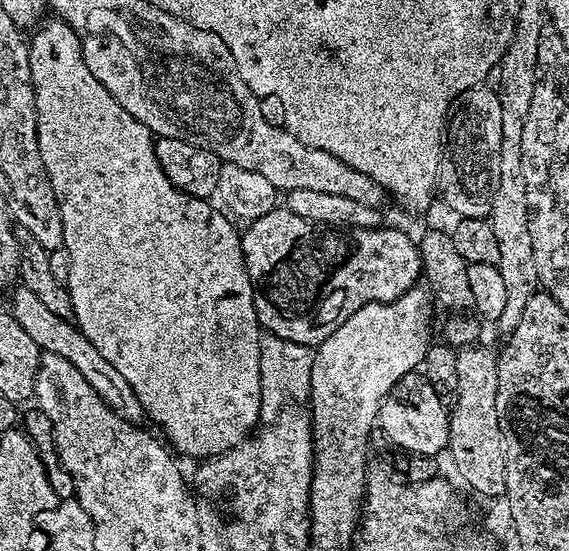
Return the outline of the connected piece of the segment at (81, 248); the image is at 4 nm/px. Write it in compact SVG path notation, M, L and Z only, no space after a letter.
M52 18L33 36L36 37L31 37L28 57L32 67L32 84L36 88L36 129L39 136L40 157L44 163L46 178L52 182L53 192L60 196L58 215L64 227L64 247L70 254L70 278L66 285L66 296L72 299L72 312L76 315L75 325L99 354L102 354L102 357L106 358L119 374L122 374L144 408L145 417L148 420L152 419L158 427L164 428L165 434L168 435L167 443L181 457L182 455L200 456L196 458L220 456L226 450L235 448L243 440L247 440L253 429L261 423L260 338L262 329L252 307L252 283L244 271L244 255L240 245L241 233L238 228L236 232L237 225L219 207L211 208L208 200L187 196L185 192L174 187L170 178L166 178L156 157L156 140L152 131L142 122L135 120L105 90L102 82L94 78L94 74L88 69L88 64L83 58L80 39L76 37L76 32L69 24L59 18Z

